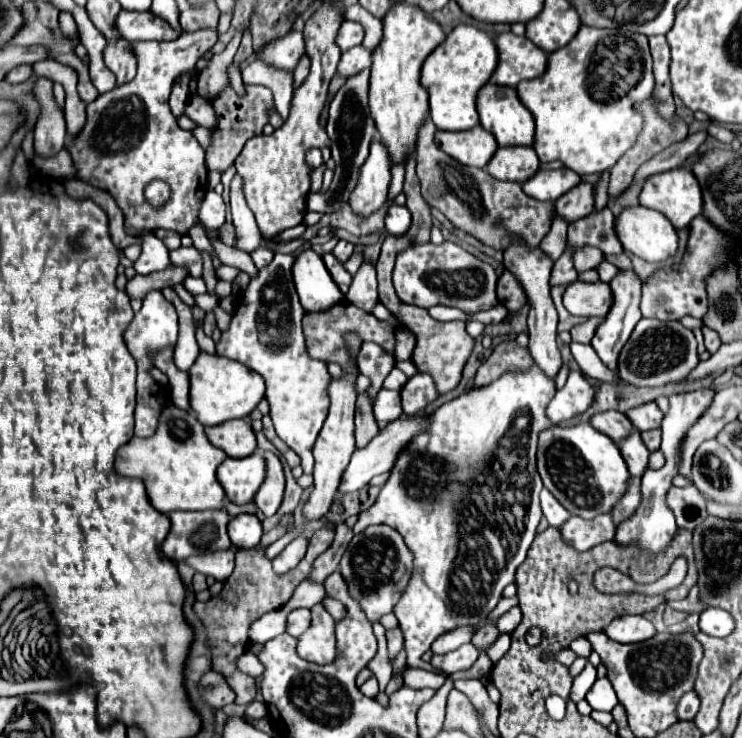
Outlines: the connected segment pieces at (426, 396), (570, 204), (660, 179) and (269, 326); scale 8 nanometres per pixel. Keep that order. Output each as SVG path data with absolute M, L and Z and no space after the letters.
M416 373L414 377L408 379L408 383L402 387L402 409L406 415L418 415L420 411L426 409L432 401L438 399L438 389L434 379L426 373Z
M578 183L566 195L562 195L556 203L556 215L560 215L566 223L574 223L580 217L586 217L594 211L594 195L592 183Z
M676 167L666 173L648 177L640 193L640 203L648 209L658 209L660 213L664 213L676 229L686 229L696 215L702 215L702 189L690 169Z
M276 253L272 263L258 269L258 275L242 293L242 301L236 305L228 329L216 343L216 355L240 361L264 377L266 399L270 403L270 417L276 433L300 457L304 473L312 473L312 445L322 429L330 405L326 395L330 373L326 363L310 359L306 353L302 333L304 309L292 281L294 261L296 257L290 253Z

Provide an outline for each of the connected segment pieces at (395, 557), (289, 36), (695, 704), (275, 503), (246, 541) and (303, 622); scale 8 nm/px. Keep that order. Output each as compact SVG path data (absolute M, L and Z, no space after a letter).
M370 525L362 533L354 535L340 561L340 573L348 585L350 597L358 601L370 623L376 623L386 613L394 611L400 599L400 591L410 581L412 571L414 555L410 555L410 549L406 547L402 535L386 525Z
M300 29L288 31L282 39L274 39L274 43L266 43L262 51L256 51L256 57L282 71L294 71L298 61L306 55L304 33Z
M688 691L686 695L682 695L682 699L678 701L678 707L676 707L678 721L692 721L694 715L698 713L698 707L700 707L700 699L694 691Z
M264 453L266 459L266 481L262 483L260 491L254 497L254 503L258 505L258 509L266 515L272 517L284 499L284 489L286 489L286 479L284 479L284 471L282 471L282 463L274 453Z
M242 513L228 523L228 531L236 549L254 549L262 537L262 523L258 517Z
M294 609L286 619L286 633L298 637L310 625L310 611L308 609Z

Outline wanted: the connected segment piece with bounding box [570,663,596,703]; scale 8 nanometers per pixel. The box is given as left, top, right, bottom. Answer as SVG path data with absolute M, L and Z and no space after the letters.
M588 663L586 667L584 667L584 671L574 679L574 685L572 685L572 693L570 693L570 699L574 701L574 703L578 703L578 701L582 701L584 699L584 695L590 691L590 687L594 685L594 681L596 681L596 669Z

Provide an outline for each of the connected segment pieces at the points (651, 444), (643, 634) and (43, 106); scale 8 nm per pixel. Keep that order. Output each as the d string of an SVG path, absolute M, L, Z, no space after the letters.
M650 429L650 431L642 431L642 441L650 451L656 451L660 447L660 429Z
M622 615L604 627L604 633L618 643L638 643L650 639L656 629L644 615Z
M38 77L34 83L34 95L40 103L40 117L34 127L34 151L38 155L50 157L66 145L66 125L64 113L58 109L52 93L52 81L48 77Z

